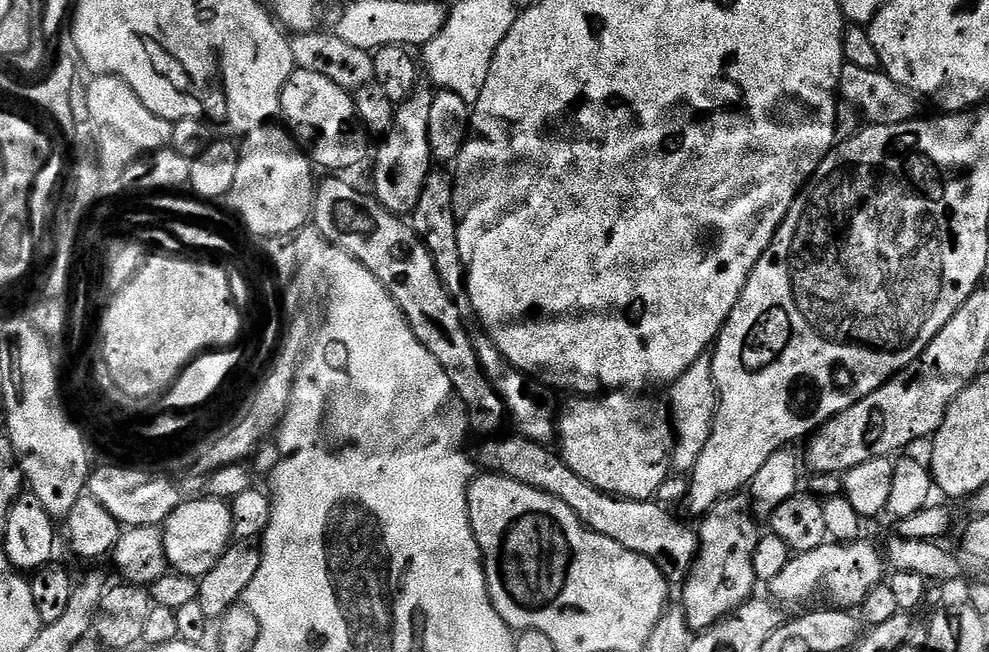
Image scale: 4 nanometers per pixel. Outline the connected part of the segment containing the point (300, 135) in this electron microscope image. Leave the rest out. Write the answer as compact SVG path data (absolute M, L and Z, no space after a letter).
M297 68L286 86L282 86L280 116L292 139L304 149L317 169L329 168L329 173L344 174L347 168L358 167L367 156L369 159L370 133L358 118L353 93L338 86L338 82L330 82L326 74Z

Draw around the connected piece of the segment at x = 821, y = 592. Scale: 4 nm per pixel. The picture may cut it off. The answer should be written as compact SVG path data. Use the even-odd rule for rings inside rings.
M861 538L855 542L826 542L818 546L818 550L806 550L797 552L782 566L782 571L778 573L778 578L767 581L766 588L773 592L771 595L777 601L784 600L812 600L815 596L825 596L829 605L841 610L852 610L860 605L874 590L874 586L885 583L886 580L886 556L871 544L867 538Z

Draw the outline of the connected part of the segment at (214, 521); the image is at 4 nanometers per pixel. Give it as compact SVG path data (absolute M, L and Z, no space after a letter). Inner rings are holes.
M185 499L162 525L168 567L175 575L197 578L204 576L214 570L218 558L222 558L229 544L233 543L231 507L225 501L207 499Z

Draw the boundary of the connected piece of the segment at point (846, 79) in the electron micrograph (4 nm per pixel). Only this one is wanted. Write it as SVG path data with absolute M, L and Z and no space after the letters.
M845 63L836 91L836 135L840 138L855 136L870 126L898 126L917 119L917 97L907 88L898 86L882 70L861 70L859 66Z

